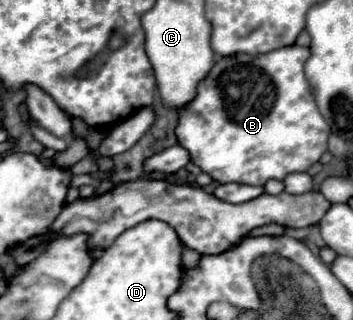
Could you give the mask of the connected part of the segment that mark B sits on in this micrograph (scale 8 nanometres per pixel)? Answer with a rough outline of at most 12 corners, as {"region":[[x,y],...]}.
{"region":[[310,49],[220,57],[176,139],[218,183],[306,171]]}

